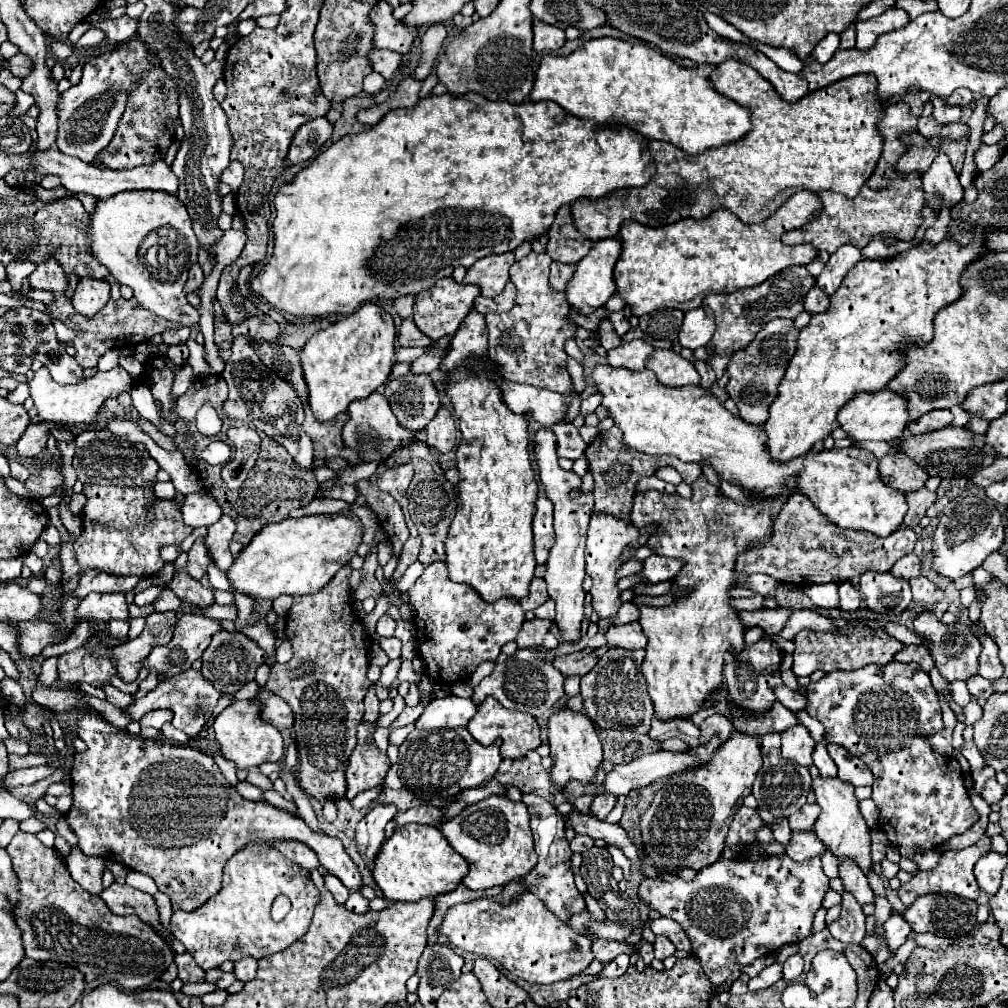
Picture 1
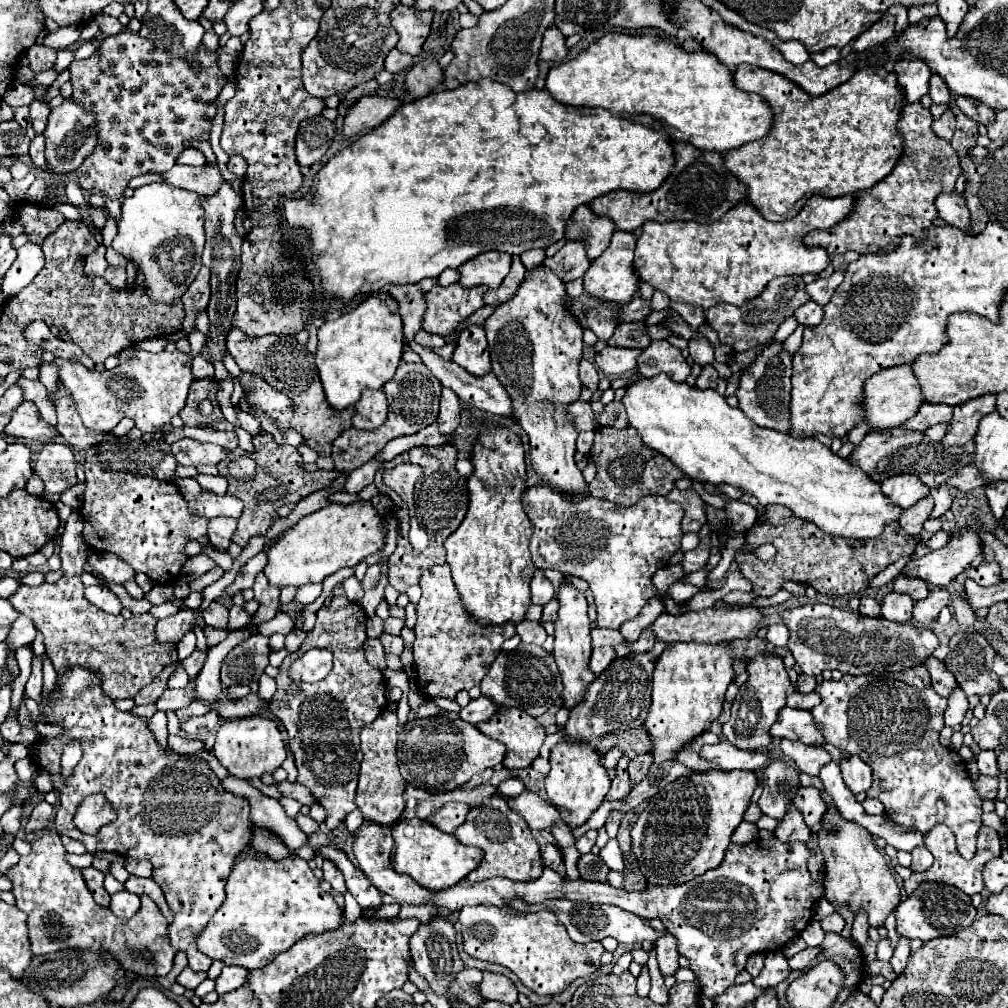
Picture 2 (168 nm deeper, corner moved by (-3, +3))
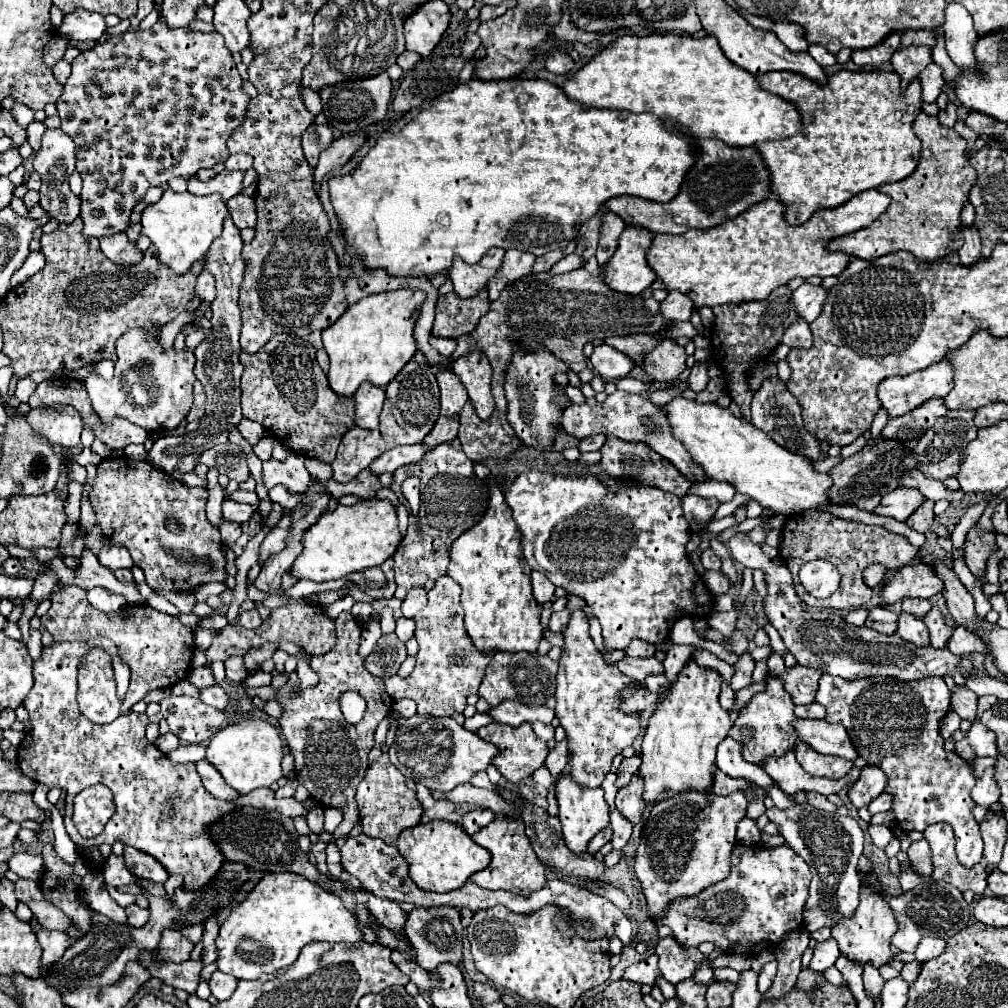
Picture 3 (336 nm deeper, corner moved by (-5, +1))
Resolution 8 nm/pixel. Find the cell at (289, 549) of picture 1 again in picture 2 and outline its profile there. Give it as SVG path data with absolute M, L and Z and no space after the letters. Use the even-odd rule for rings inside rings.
M356 502L350 506L328 504L314 514L302 516L282 534L282 538L268 546L268 564L264 566L264 574L268 582L278 588L322 582L340 568L356 566L366 556L382 550L384 536L382 520L370 502Z

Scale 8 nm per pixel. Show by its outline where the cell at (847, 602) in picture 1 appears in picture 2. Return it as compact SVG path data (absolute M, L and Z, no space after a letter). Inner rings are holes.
M860 596L860 614L868 614L868 616L880 616L880 604L870 598L870 596Z

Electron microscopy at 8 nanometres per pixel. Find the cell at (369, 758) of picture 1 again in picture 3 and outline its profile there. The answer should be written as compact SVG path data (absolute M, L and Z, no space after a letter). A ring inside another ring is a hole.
M382 754L368 770L364 780L356 790L356 802L360 812L360 824L366 836L380 838L388 846L394 846L398 834L406 828L414 828L420 824L422 804L416 798L416 792L406 786L404 774L390 762L388 754Z

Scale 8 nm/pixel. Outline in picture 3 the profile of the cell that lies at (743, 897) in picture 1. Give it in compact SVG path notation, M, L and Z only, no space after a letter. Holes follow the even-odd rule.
M736 844L732 850L730 876L718 882L718 886L704 890L704 894L698 894L698 898L680 898L672 902L662 924L672 928L674 938L682 946L712 942L722 952L756 956L766 948L774 948L786 932L802 926L810 880L810 868L788 844L778 848Z

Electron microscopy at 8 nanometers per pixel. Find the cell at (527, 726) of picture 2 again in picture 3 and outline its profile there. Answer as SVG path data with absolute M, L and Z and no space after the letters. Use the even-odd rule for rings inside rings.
M492 722L488 726L482 726L476 732L482 740L494 744L498 748L498 758L492 760L492 764L496 766L496 770L508 780L508 782L520 782L522 778L528 778L534 774L534 770L538 770L540 766L544 766L544 760L548 756L548 746L544 740L540 740L530 724L520 724L520 726L508 726L508 724L498 724Z

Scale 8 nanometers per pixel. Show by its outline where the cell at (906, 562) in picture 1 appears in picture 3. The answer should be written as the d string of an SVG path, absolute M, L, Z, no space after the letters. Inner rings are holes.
M906 598L906 602L902 602L902 610L910 612L916 618L924 618L930 612L932 604L928 600L916 600L916 598Z

